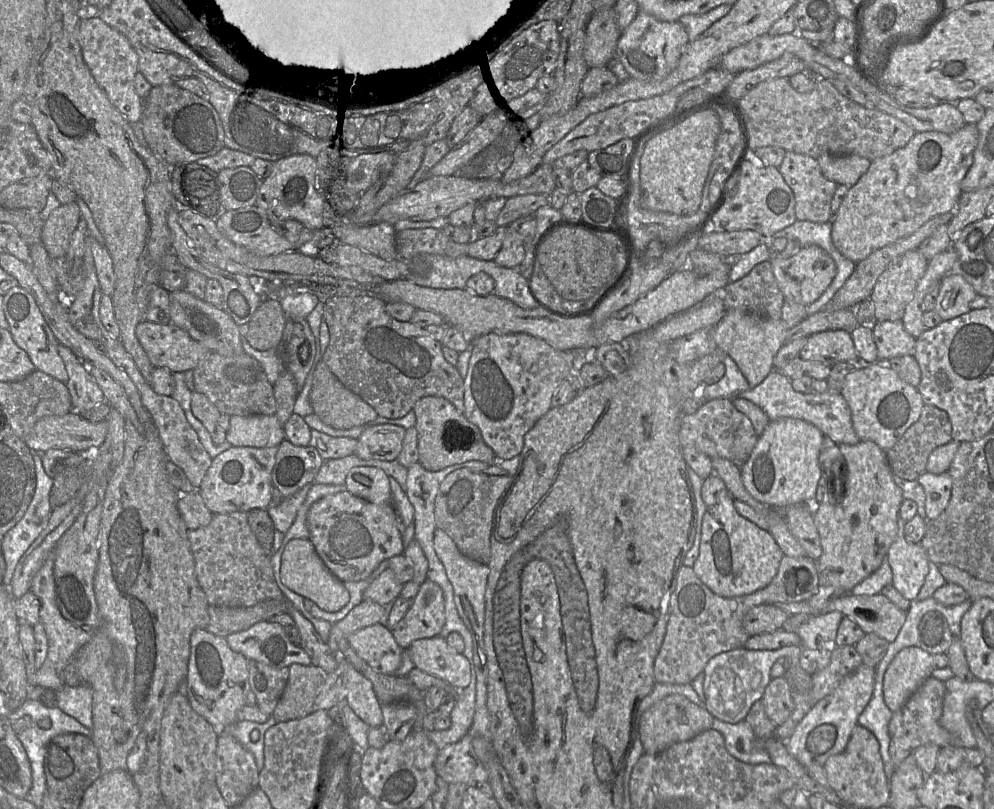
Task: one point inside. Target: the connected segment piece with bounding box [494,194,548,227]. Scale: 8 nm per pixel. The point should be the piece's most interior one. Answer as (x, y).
(516, 207)

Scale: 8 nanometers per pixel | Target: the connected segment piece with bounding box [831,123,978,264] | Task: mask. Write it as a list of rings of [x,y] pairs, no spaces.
[[[966,123],[952,134],[915,133],[903,148],[872,161],[867,172],[848,189],[834,214],[831,231],[834,246],[856,264],[875,250],[911,235],[930,219],[952,214],[977,144],[977,125]]]

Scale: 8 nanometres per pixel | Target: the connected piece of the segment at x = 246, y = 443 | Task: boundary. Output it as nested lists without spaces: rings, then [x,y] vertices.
[[[275,415],[230,416],[226,441],[233,447],[278,447],[284,439],[284,427]]]

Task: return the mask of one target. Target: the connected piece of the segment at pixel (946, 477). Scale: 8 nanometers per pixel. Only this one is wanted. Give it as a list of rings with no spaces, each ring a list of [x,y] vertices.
[[[948,471],[941,474],[922,473],[917,481],[925,492],[925,512],[927,519],[937,518],[947,507],[952,489],[952,479]]]

